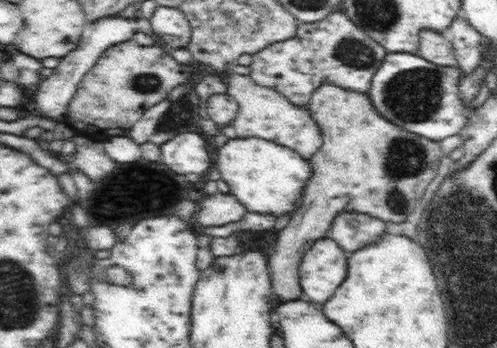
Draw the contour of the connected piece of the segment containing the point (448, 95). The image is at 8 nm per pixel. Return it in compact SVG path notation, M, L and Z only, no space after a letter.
M387 53L374 73L368 96L376 112L390 122L436 142L460 134L470 111L460 95L464 71L456 65L438 65L418 53Z

